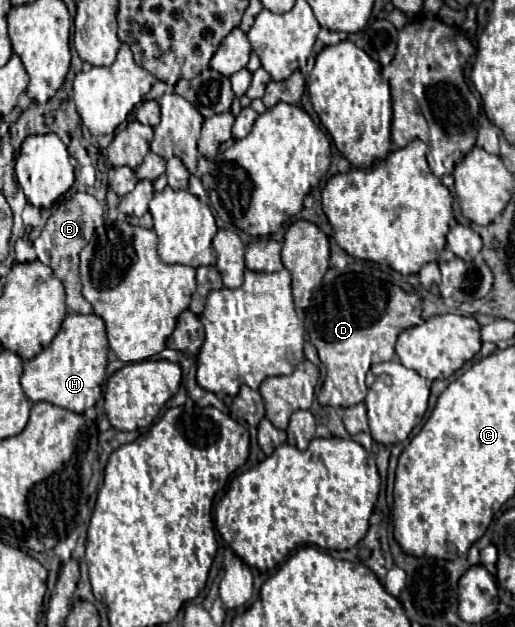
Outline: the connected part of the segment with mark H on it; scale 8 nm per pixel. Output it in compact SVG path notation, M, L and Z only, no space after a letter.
M67 314L53 342L25 364L21 386L27 398L33 402L45 400L83 414L87 408L95 406L97 398L103 392L101 384L105 382L107 352L109 344L103 318L99 318L97 314Z

